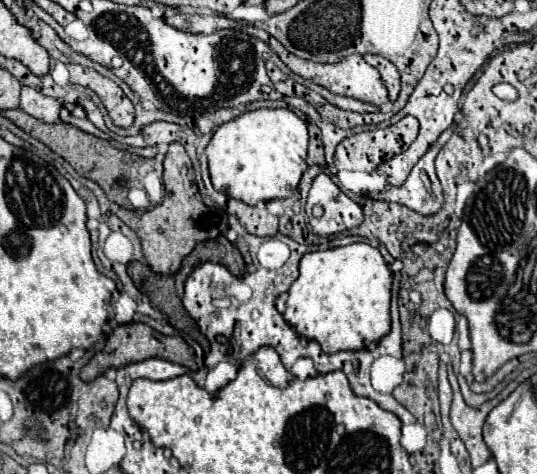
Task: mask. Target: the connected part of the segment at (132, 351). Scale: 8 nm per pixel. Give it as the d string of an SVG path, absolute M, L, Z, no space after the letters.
M130 322L130 324L122 324L122 326L116 326L114 332L110 334L106 346L102 352L98 352L82 370L80 370L80 378L84 378L84 382L90 382L92 378L104 374L104 370L108 368L120 368L120 366L126 366L126 364L132 364L132 362L142 362L146 358L164 358L164 360L170 360L170 362L176 362L176 364L182 364L190 370L196 370L196 362L192 358L192 354L188 352L188 344L180 338L180 336L164 336L160 332L156 332L154 328L146 326L146 324L140 324L140 322Z

